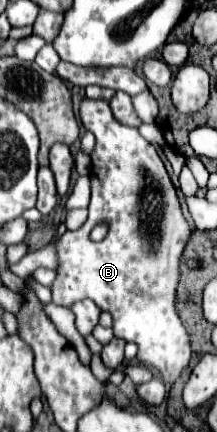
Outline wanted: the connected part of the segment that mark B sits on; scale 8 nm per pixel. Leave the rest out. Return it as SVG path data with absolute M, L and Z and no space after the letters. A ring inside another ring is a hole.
M89 98L81 102L81 122L97 140L91 152L89 218L79 230L65 232L55 242L59 264L55 270L57 278L51 284L51 300L57 306L71 306L83 298L93 300L101 310L107 310L113 316L113 334L139 346L139 364L155 368L165 384L173 384L181 378L193 356L189 332L175 310L181 274L179 266L193 228L181 212L177 190L163 160L137 128L119 124L111 114L109 104L93 102ZM83 118L91 118L93 122ZM147 180L149 186L161 194L161 200L141 202L141 198L145 198ZM145 204L161 206L161 214L157 214L159 236L153 246L149 246L149 226L141 218L141 214L147 214ZM101 222L107 224L109 232L101 242L91 242L89 232Z

